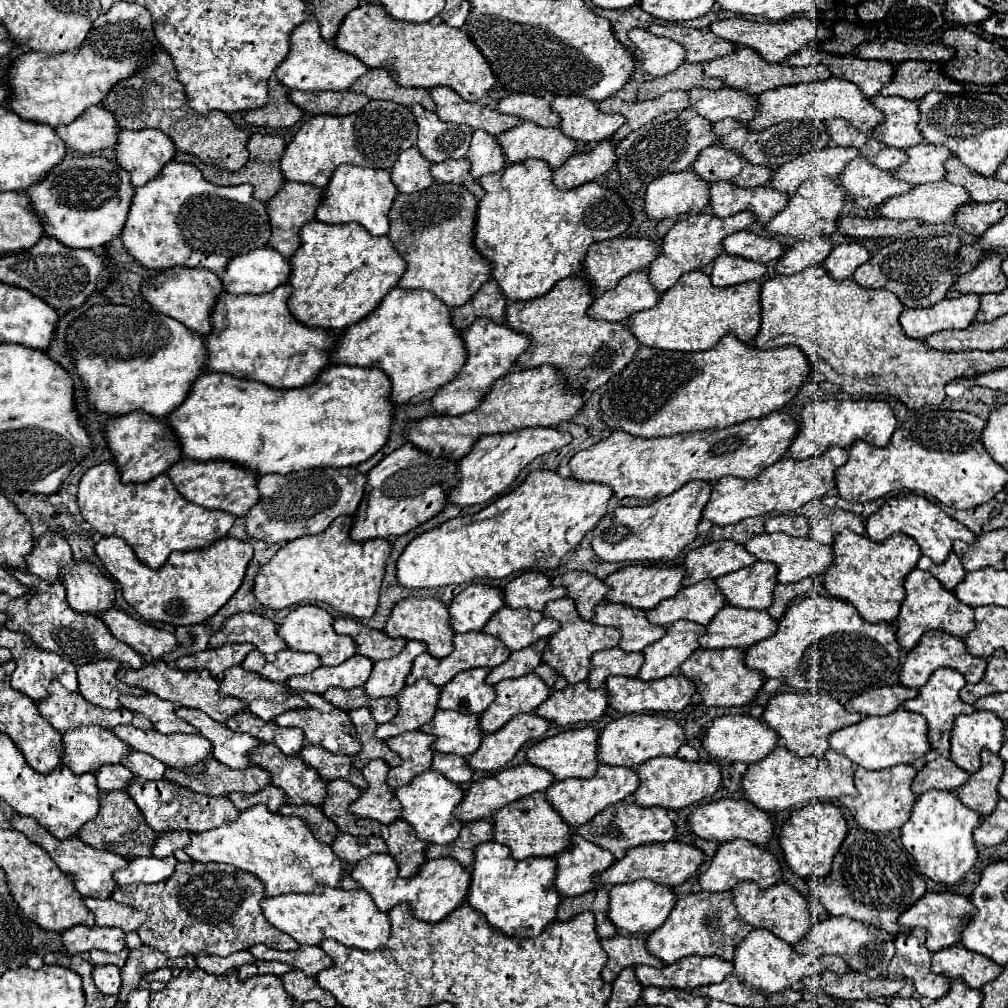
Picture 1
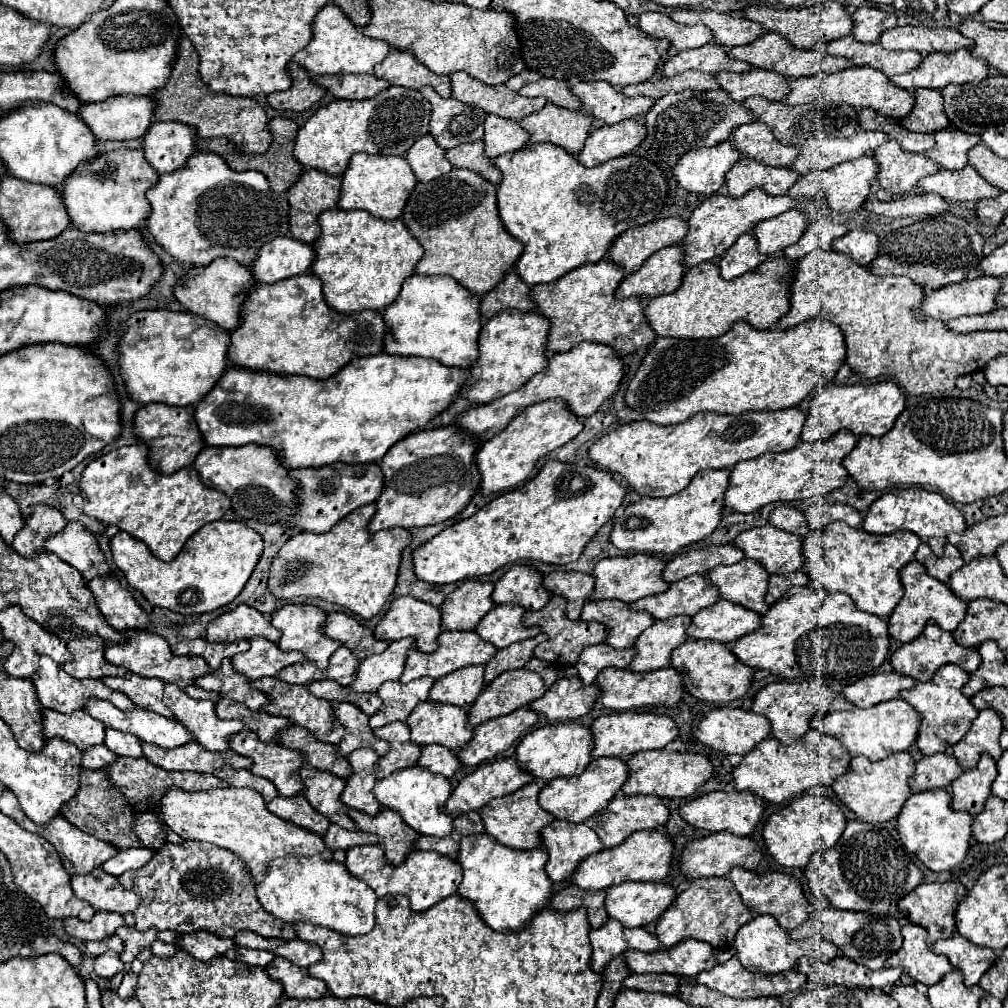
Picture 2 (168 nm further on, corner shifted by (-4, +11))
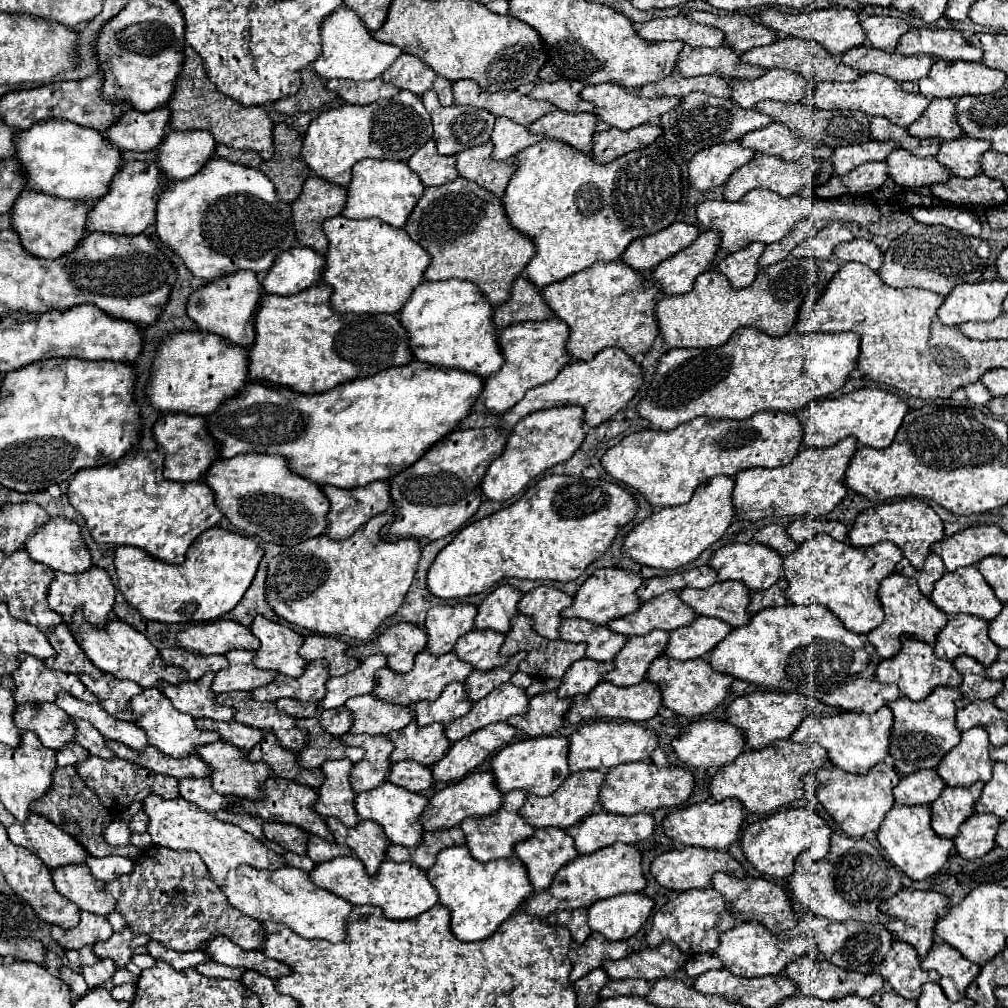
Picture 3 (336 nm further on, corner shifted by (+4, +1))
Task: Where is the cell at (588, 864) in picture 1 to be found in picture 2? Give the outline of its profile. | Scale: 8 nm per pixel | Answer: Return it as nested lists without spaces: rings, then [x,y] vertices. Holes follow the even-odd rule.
[[[554,819],[542,829],[542,845],[550,855],[546,873],[556,883],[570,879],[586,857],[604,851],[602,841],[590,827],[562,819]]]

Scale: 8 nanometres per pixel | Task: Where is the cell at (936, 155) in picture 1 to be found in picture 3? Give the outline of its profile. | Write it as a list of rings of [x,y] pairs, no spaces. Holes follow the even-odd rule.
[[[960,137],[956,141],[944,141],[936,159],[960,177],[974,177],[982,173],[980,157],[990,149],[990,141]]]

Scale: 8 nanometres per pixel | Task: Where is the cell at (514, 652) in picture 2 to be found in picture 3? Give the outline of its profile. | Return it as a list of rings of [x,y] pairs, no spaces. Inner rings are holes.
[[[516,653],[514,657],[510,657],[510,661],[504,667],[498,667],[498,669],[486,671],[486,673],[484,671],[472,671],[468,675],[468,679],[464,681],[468,699],[472,699],[472,703],[476,703],[476,701],[484,699],[492,689],[510,681],[510,677],[518,671],[518,663],[522,659],[524,659],[524,653]]]

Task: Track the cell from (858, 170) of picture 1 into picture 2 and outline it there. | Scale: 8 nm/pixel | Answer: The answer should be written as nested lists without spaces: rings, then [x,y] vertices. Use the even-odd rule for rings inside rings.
[[[896,141],[882,143],[880,149],[874,149],[870,155],[878,163],[878,185],[894,197],[902,197],[922,177],[940,171],[932,159],[918,153],[906,153]]]

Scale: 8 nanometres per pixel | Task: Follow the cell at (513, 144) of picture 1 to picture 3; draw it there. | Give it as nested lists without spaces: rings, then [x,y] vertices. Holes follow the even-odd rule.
[[[556,109],[544,115],[542,119],[538,119],[528,129],[532,133],[544,133],[546,137],[564,141],[582,153],[590,153],[596,121],[598,119],[594,113],[566,113],[566,111]]]

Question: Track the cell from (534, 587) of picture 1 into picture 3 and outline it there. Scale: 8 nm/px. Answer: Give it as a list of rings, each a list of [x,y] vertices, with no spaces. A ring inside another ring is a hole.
[[[500,585],[494,589],[480,605],[474,619],[476,629],[492,629],[506,635],[510,631],[510,619],[518,615],[518,601],[522,593],[510,585]]]

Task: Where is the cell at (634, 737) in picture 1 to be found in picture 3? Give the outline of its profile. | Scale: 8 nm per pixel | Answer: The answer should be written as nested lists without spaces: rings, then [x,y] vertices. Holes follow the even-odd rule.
[[[594,721],[582,725],[576,733],[570,735],[570,749],[568,749],[568,765],[570,771],[584,771],[584,769],[602,769],[614,767],[620,763],[630,761],[644,761],[652,755],[652,751],[658,747],[658,737],[654,731],[644,729],[630,721]]]

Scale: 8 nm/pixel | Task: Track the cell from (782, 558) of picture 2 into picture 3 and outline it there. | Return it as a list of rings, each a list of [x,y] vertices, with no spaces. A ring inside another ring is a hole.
[[[758,543],[724,545],[710,557],[708,565],[718,573],[716,581],[742,581],[750,591],[768,589],[782,573],[782,557]]]

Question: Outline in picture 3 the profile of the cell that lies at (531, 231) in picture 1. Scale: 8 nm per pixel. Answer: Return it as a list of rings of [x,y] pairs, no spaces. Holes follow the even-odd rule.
[[[544,139],[520,151],[518,157],[514,157],[514,163],[518,169],[510,179],[502,201],[512,225],[536,243],[538,253],[528,263],[528,277],[534,285],[540,285],[540,289],[562,281],[596,261],[620,259],[634,239],[670,227],[680,209],[682,169],[680,163],[672,159],[672,151],[666,149],[660,139],[644,149],[618,157],[612,163],[596,163],[592,155],[584,155],[558,139]]]

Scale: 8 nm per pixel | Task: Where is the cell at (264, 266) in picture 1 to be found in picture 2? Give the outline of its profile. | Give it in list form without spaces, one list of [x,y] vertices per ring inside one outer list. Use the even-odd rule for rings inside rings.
[[[276,237],[256,253],[250,271],[254,281],[258,283],[276,283],[280,279],[306,273],[312,261],[312,245],[296,241],[292,237]]]

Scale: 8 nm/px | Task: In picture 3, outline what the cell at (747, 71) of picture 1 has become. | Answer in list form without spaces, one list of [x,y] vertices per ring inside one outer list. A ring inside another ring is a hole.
[[[786,37],[786,39],[780,39],[780,41],[772,43],[772,45],[750,49],[750,51],[742,53],[740,59],[746,61],[746,63],[752,63],[752,65],[760,65],[764,69],[782,67],[782,69],[798,71],[800,75],[814,77],[816,81],[854,81],[854,79],[862,77],[862,73],[858,73],[856,69],[840,63],[836,57],[832,57],[830,53],[826,53],[826,49],[822,45],[818,45],[814,41],[798,39],[798,37]]]

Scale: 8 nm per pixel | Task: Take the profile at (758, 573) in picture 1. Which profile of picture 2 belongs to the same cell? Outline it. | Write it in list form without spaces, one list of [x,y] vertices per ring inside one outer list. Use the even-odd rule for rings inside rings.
[[[742,559],[734,565],[722,565],[708,571],[708,579],[718,587],[722,599],[740,603],[760,615],[768,611],[764,601],[768,577],[768,571],[754,559]]]

